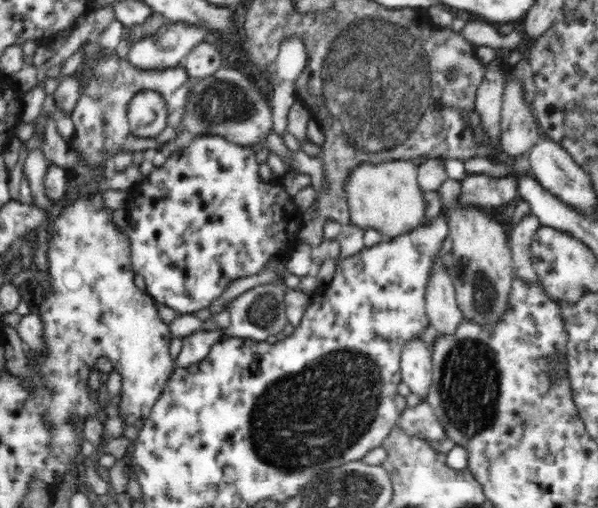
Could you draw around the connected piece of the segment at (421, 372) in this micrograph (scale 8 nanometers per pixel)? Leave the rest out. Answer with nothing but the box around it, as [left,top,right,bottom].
[401,339,433,401]

